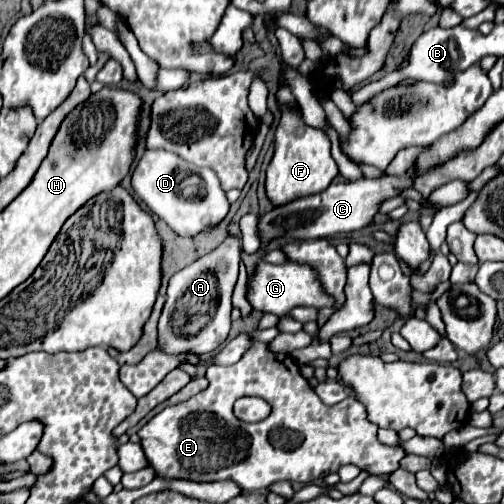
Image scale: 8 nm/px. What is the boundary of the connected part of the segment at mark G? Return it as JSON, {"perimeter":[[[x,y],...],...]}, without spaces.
{"perimeter":[[[258,262],[252,272],[252,278],[248,278],[246,300],[252,304],[254,310],[260,310],[264,314],[270,312],[276,316],[282,316],[296,306],[320,308],[332,302],[332,298],[328,298],[328,294],[320,290],[320,282],[316,282],[316,274],[312,274],[312,270],[308,270],[306,266],[292,266],[292,264],[276,266],[276,264],[266,264],[266,262]]]}

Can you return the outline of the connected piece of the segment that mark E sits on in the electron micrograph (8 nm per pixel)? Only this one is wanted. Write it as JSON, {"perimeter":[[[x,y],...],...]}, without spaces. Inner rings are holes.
{"perimeter":[[[254,342],[254,346],[232,366],[210,366],[206,378],[210,386],[200,394],[192,396],[186,402],[176,406],[164,408],[156,414],[144,428],[140,428],[138,436],[142,438],[144,454],[148,454],[150,466],[156,470],[158,476],[166,478],[186,478],[196,482],[212,482],[212,480],[234,480],[240,484],[242,490],[254,492],[264,490],[272,482],[278,480],[296,480],[296,482],[312,482],[330,472],[338,472],[344,464],[354,464],[360,470],[368,472],[370,476],[392,474],[400,468],[400,460],[406,452],[400,446],[382,444],[376,438],[378,426],[366,420],[364,406],[356,402],[356,398],[348,396],[334,406],[326,406],[316,398],[316,392],[308,384],[308,380],[300,374],[296,362],[288,356],[288,366],[280,362],[278,354],[270,352],[264,342]],[[260,394],[272,406],[272,414],[256,424],[246,424],[238,420],[232,412],[232,406],[242,396]]]}

